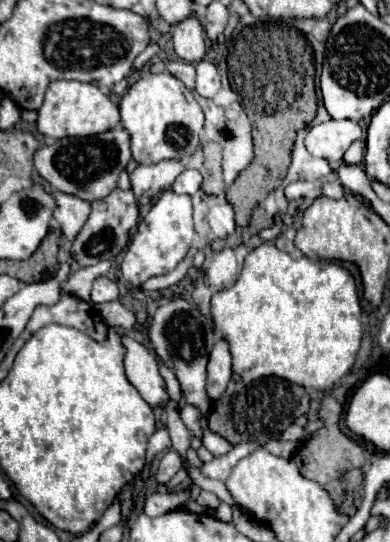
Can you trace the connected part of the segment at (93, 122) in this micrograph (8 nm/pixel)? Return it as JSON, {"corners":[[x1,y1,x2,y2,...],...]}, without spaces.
{"corners":[[55,80,47,86,45,100,37,110,37,130,47,138,91,136,119,124,119,108,97,86,77,80]]}

